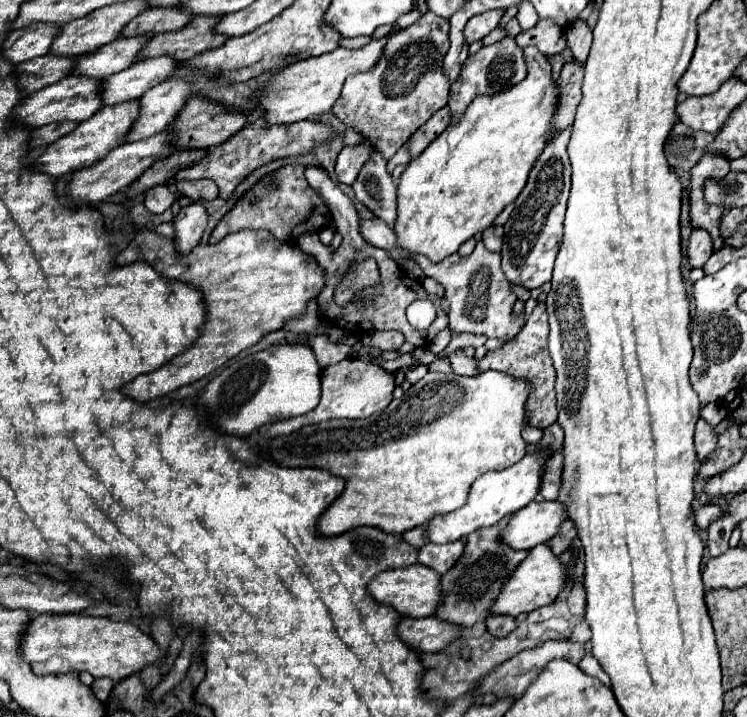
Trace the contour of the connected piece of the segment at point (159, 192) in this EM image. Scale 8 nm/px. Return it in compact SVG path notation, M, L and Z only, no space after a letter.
M158 185L146 191L144 195L144 207L150 213L164 213L166 209L170 209L170 205L176 201L176 195L166 187L166 185Z

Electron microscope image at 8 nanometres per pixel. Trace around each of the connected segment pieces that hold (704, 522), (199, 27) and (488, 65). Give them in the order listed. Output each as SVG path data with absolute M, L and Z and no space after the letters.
M708 503L708 505L702 505L702 507L698 507L698 509L694 509L694 525L698 527L698 529L706 529L716 517L722 517L722 507L720 505L716 505L716 503Z
M196 15L190 19L190 23L186 27L182 27L178 31L154 35L148 41L148 47L144 47L144 51L140 51L140 59L168 55L176 61L186 61L200 51L216 49L228 39L226 35L214 33L216 23L218 23L218 19L214 19L214 17Z
M504 37L502 41L482 47L476 55L468 57L460 73L462 75L460 75L460 79L456 79L456 83L452 83L450 97L448 97L448 107L452 111L452 123L456 123L464 115L466 107L478 95L496 95L500 91L506 91L506 87L520 83L528 71L526 71L526 63L522 57L522 49L516 45L516 41L512 37Z

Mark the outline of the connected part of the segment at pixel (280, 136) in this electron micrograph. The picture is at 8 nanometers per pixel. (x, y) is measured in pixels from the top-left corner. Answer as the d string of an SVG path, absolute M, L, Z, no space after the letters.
M256 117L256 119L248 121L236 135L226 139L222 145L212 147L196 165L178 171L178 175L174 179L176 181L212 179L218 185L218 197L228 199L232 195L232 191L236 189L236 185L248 173L252 173L256 167L266 165L280 157L302 155L302 153L310 151L316 143L322 143L334 135L336 133L328 125L318 123L318 121L298 121L298 123L290 123L290 125L268 125L264 117Z

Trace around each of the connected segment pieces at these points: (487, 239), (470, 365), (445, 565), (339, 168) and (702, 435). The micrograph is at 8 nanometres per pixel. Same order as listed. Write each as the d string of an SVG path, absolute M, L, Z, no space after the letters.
M488 227L482 233L482 241L484 241L486 249L488 251L500 251L500 247L502 247L502 235L504 235L502 227Z
M458 349L456 353L450 353L450 355L448 355L448 359L450 359L450 365L452 365L454 373L458 373L458 375L474 377L474 375L478 375L478 373L480 373L480 369L476 367L476 359L464 357L460 349Z
M454 541L454 543L446 543L446 545L426 543L418 551L418 561L422 565L434 569L436 573L444 575L456 563L456 559L462 555L462 551L464 551L464 541Z
M366 141L366 143L360 143L356 147L344 147L338 155L338 161L336 161L336 177L340 183L346 183L346 185L352 185L362 169L362 165L368 161L370 153L372 153L372 143Z
M698 419L696 433L694 433L694 447L696 447L700 461L704 461L714 451L716 439L718 439L718 435L712 431L712 427L704 419Z

